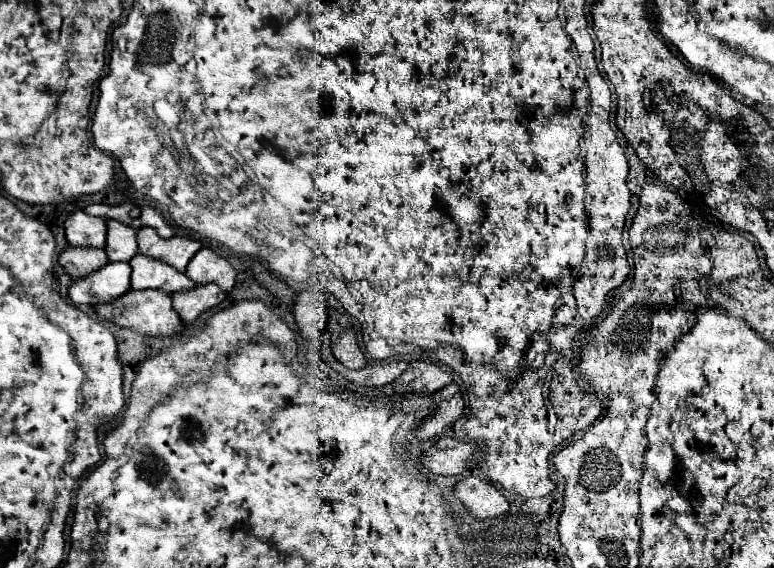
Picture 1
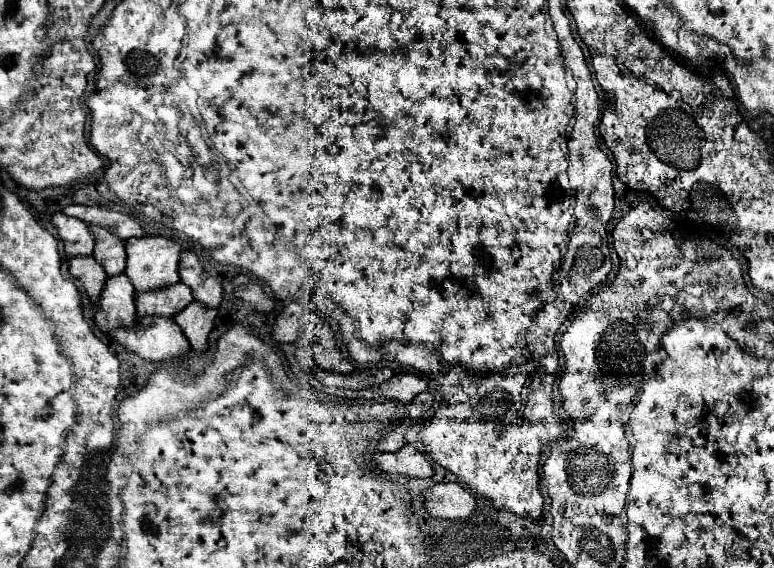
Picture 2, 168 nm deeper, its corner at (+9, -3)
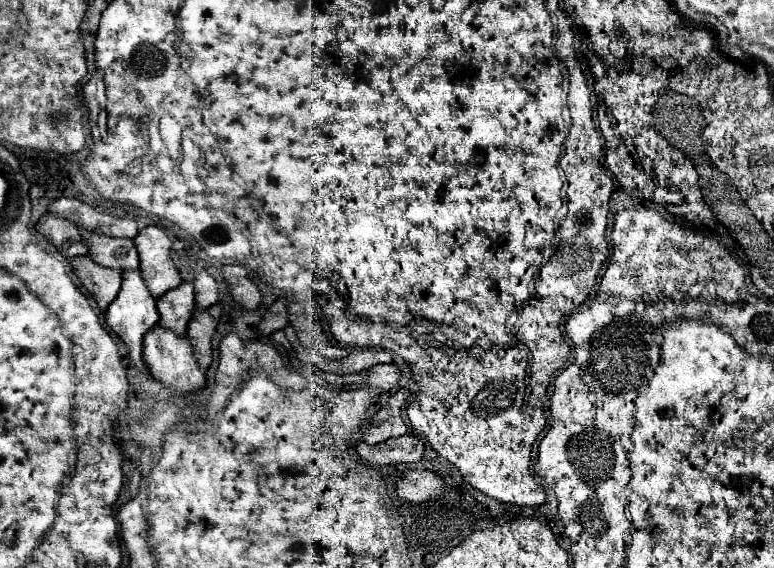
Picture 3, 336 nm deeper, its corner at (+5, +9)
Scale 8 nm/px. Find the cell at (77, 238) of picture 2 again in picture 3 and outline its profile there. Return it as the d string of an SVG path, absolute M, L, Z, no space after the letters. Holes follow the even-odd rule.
M43 214L41 220L37 222L37 232L43 234L49 242L53 242L55 248L65 258L75 258L75 256L87 254L87 248L79 236L79 228L75 224L69 224L67 220Z

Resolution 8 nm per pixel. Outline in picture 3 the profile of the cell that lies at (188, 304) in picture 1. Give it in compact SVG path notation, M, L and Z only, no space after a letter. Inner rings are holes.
M197 310L193 314L193 320L189 322L187 338L191 340L197 364L203 372L207 372L211 364L211 338L213 338L215 326L217 326L217 320L211 316L209 310Z

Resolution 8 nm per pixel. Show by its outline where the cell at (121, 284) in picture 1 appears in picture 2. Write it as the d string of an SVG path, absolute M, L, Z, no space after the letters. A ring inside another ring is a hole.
M125 274L109 276L95 304L95 324L99 330L109 332L113 328L135 324L135 288ZM111 314L111 316L109 316Z

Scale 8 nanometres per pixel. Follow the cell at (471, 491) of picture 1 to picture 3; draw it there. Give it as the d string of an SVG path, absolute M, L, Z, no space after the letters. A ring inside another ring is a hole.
M405 470L397 480L397 496L407 502L425 502L443 490L443 480L429 470Z

